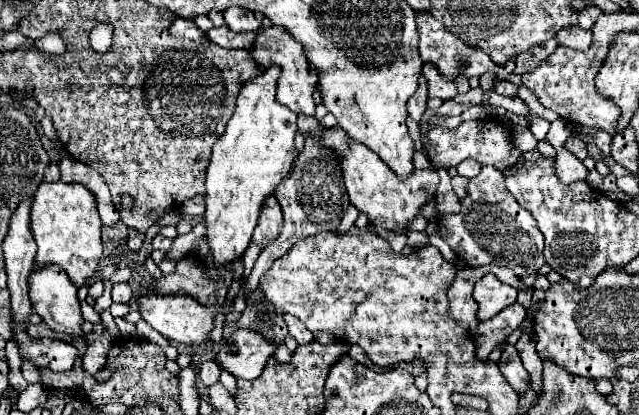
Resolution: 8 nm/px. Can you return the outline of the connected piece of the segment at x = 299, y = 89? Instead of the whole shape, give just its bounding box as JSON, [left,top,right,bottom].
[247,25,317,115]

